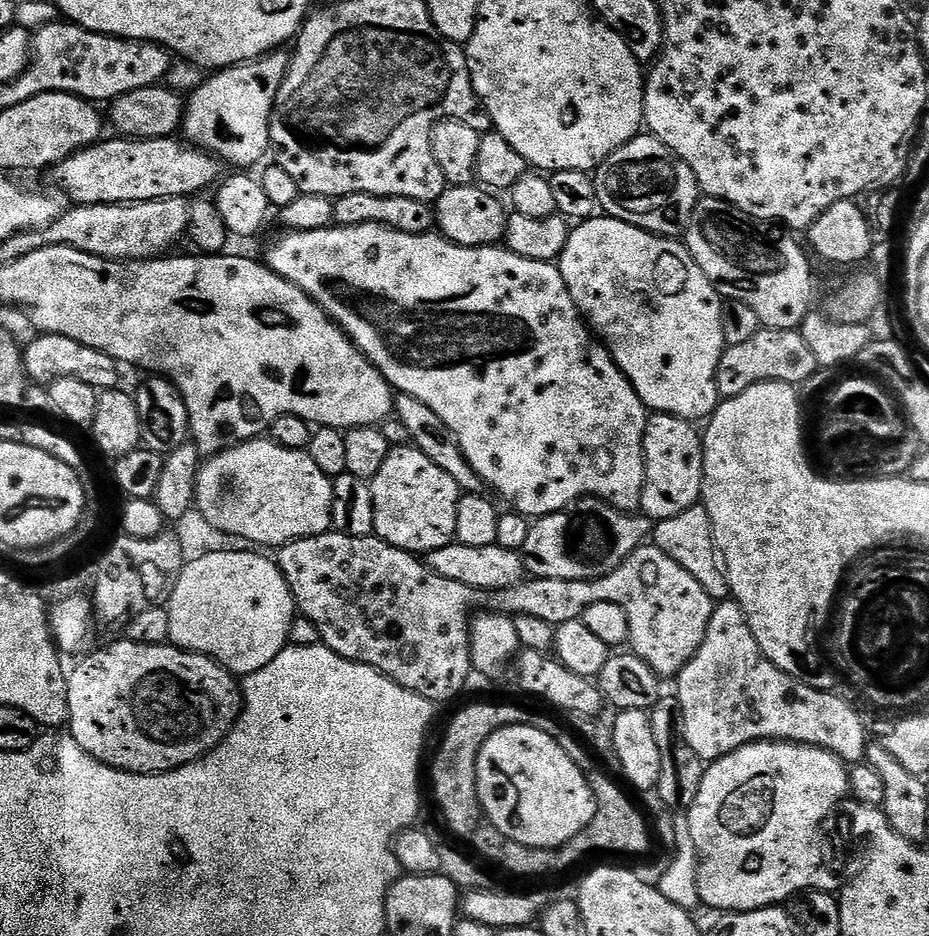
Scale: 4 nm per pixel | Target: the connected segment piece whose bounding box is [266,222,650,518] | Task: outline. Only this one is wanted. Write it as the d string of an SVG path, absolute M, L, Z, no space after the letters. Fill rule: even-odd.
M380 222L367 223L356 224L353 228L312 228L309 232L288 232L269 246L266 263L273 272L301 288L318 304L399 395L418 398L422 406L430 406L430 410L434 410L434 414L446 422L452 431L452 439L476 475L520 515L529 518L549 516L561 512L563 508L571 508L576 501L585 498L603 500L605 504L621 510L639 509L640 495L644 489L644 431L650 412L642 398L638 398L626 374L617 366L612 353L586 323L559 267L546 260L522 258L504 246L464 248L440 234L414 236Z

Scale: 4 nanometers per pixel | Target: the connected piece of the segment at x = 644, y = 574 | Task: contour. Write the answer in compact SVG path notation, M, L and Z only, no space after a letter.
M329 530L320 536L311 536L305 540L292 540L289 544L283 545L279 549L278 554L275 553L274 559L280 565L280 573L286 578L286 582L290 586L292 596L296 600L296 606L301 617L305 616L314 627L320 631L319 639L322 641L323 647L329 648L332 652L337 652L342 658L353 660L359 664L368 664L384 676L389 676L396 684L401 684L406 690L410 690L414 694L418 694L422 698L431 700L433 705L440 706L447 700L452 700L464 688L464 683L468 680L468 672L470 673L470 653L468 651L468 634L470 631L470 615L468 616L468 608L480 608L476 610L495 610L500 614L507 614L509 617L517 616L533 616L542 622L550 625L565 624L571 620L581 619L585 608L598 602L610 602L614 606L618 606L626 614L626 622L628 623L628 644L631 651L638 658L642 658L642 662L646 662L655 670L657 676L661 678L679 677L683 668L690 662L690 658L694 658L694 654L698 650L698 646L702 646L702 642L706 638L706 630L708 623L712 617L712 609L714 607L714 599L696 581L695 571L689 570L685 565L679 564L674 558L667 556L661 548L655 546L641 546L636 551L631 552L622 563L616 567L613 572L606 574L597 580L542 580L539 578L527 579L523 584L515 584L513 588L506 590L484 592L480 588L468 588L462 582L454 582L445 576L439 576L437 572L433 572L427 563L424 564L419 555L411 552L403 552L401 548L390 546L385 540L381 540L379 536L373 534L371 536L354 536L347 531L336 532L337 530Z

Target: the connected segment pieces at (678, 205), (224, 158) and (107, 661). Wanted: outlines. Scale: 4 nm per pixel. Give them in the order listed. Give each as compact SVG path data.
M651 134L635 136L595 169L596 203L615 220L638 226L658 236L679 237L687 229L702 193L690 166L671 155Z
M277 50L258 60L251 60L249 64L236 64L233 68L213 71L187 97L182 125L187 143L212 153L225 165L233 164L236 170L252 170L264 155L269 155L272 114L280 93L280 83L288 70L289 57L284 54Z
M127 638L94 652L85 655L81 659L85 660L73 672L71 669L67 673L66 728L82 750L112 768L137 774L155 774L183 765L193 759L195 748L207 749L213 742L219 741L242 711L242 688L236 685L237 677L211 656L185 652L168 644L139 644Z

